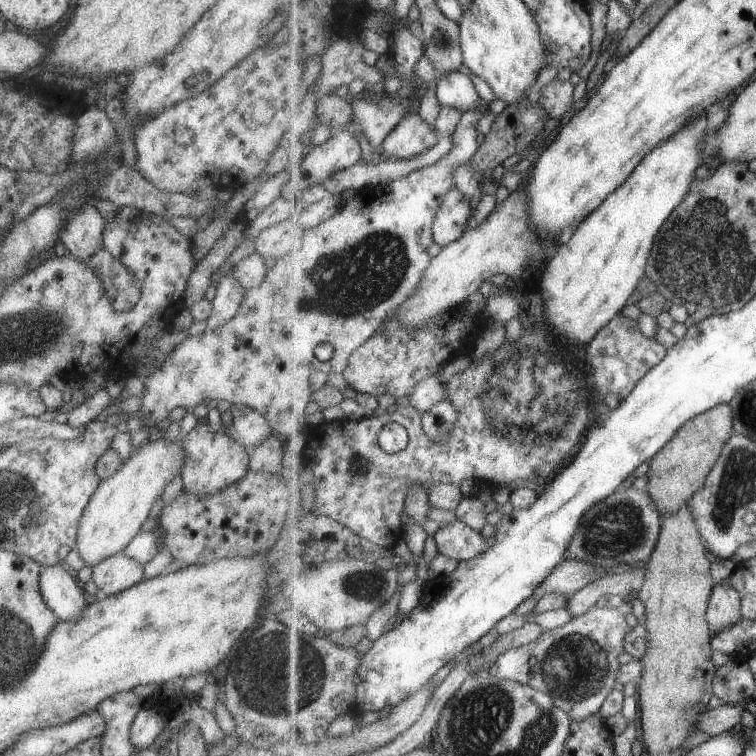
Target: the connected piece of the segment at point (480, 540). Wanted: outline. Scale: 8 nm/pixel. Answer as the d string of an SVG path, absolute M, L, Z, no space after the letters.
M458 518L454 523L439 528L433 536L437 552L456 558L459 562L473 560L488 549L482 534Z

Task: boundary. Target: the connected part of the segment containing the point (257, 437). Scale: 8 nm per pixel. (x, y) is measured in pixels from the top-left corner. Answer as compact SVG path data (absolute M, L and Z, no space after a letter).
M231 405L229 414L231 414L231 423L224 431L234 441L248 449L260 445L263 440L273 434L265 418L248 406Z

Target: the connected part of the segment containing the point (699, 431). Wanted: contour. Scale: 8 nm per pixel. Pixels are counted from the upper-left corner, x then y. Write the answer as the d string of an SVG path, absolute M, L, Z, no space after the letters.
M721 403L693 417L677 431L677 434L651 460L645 473L649 484L647 492L662 517L676 513L703 488L709 473L723 453L725 443L734 430L734 412L729 403Z

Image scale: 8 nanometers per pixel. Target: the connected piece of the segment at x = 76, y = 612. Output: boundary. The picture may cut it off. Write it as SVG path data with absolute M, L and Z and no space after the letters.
M62 563L40 567L39 592L59 621L74 621L86 607L83 590L74 573Z

